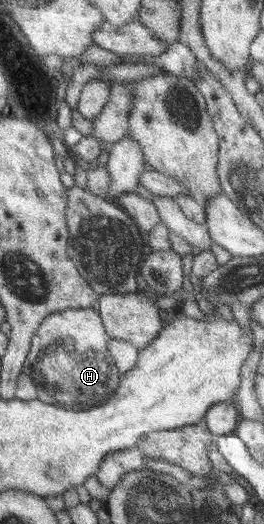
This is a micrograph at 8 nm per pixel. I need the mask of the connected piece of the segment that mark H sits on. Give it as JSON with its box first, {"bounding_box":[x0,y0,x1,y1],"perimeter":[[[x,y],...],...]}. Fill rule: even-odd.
{"bounding_box":[24,308,123,410],"perimeter":[[[95,308],[66,309],[46,316],[33,336],[24,374],[35,383],[37,398],[72,410],[104,404],[121,383],[123,372],[110,359],[109,341],[101,313]]]}

